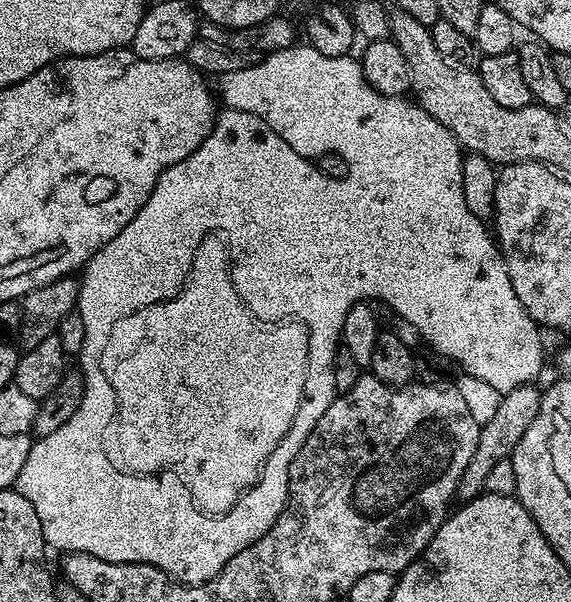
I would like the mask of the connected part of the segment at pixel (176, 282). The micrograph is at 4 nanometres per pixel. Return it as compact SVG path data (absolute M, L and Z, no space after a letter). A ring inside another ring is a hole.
M301 43L294 47L286 47L284 50L272 51L266 54L262 61L253 66L253 71L249 71L249 87L259 87L259 95L261 95L259 101L263 105L261 109L267 109L267 103L273 103L273 101L279 103L279 99L285 99L285 103L293 103L291 111L301 113L301 115L295 115L295 117L317 119L317 121L311 121L311 123L319 125L321 129L311 131L313 137L317 137L332 153L338 154L344 161L349 163L349 173L341 179L326 176L310 158L302 156L301 153L291 149L261 117L254 116L253 113L249 112L223 109L218 112L215 127L209 133L209 137L205 137L205 141L201 141L201 145L197 149L193 149L193 153L189 153L189 157L185 157L185 161L177 161L177 165L169 165L169 169L165 169L165 173L161 173L153 193L149 193L149 201L145 201L145 205L141 205L141 209L133 217L133 221L129 221L129 225L125 225L125 229L121 229L121 233L117 233L117 237L113 237L113 241L109 241L100 251L93 253L93 257L81 271L79 305L77 308L77 314L81 317L81 325L85 325L85 339L77 356L77 362L79 362L77 367L78 370L83 372L83 380L85 381L83 400L77 409L77 413L73 413L73 417L66 421L65 425L61 425L49 436L41 436L32 442L29 455L25 460L25 465L21 468L17 482L17 490L23 494L25 501L29 501L29 505L33 505L33 509L37 509L37 518L41 520L41 533L43 534L44 543L47 544L48 548L55 550L56 547L59 553L76 551L77 553L87 553L101 561L148 563L154 567L159 567L166 575L171 576L172 579L178 579L180 583L196 584L207 583L213 577L217 577L217 573L221 573L221 569L225 569L228 561L237 553L241 553L241 549L253 545L253 541L261 541L261 537L265 537L265 533L269 533L269 529L273 529L277 517L281 517L281 513L287 507L289 465L293 465L293 457L297 457L297 453L301 453L301 445L305 445L309 433L313 433L313 425L317 425L317 421L321 421L325 409L329 409L329 405L333 405L337 394L335 382L333 381L333 361L335 360L336 351L341 346L341 332L345 325L345 313L349 313L349 309L353 309L353 305L357 302L380 299L381 302L388 303L409 326L416 327L419 330L420 337L437 354L444 355L445 358L452 359L455 363L460 363L466 374L481 378L486 384L493 385L493 388L499 392L506 393L526 383L534 384L536 382L535 378L539 375L539 370L543 367L543 339L539 336L539 331L541 332L540 324L536 323L534 317L528 313L525 305L521 305L521 301L517 301L517 293L513 293L513 281L509 281L509 273L503 264L503 254L499 251L488 224L484 220L473 217L473 213L469 213L469 205L465 205L465 193L463 192L463 157L465 151L455 140L453 133L449 129L445 129L445 125L441 125L441 121L437 121L428 111L424 111L420 105L408 98L383 95L373 89L367 78L364 77L362 62L358 58L351 55L328 57L318 52L317 49L313 49L308 43ZM231 227L243 227L243 231L251 231L251 239L243 239L243 255L247 255L247 263L243 263L243 259L239 259L239 243L235 243L235 235L231 235ZM99 431L103 431L101 437L103 437L107 455L110 455L110 459L114 464L118 464L119 473L123 477L131 477L131 479L119 479L119 475L115 475L115 471L111 471L111 467L107 467L107 459L103 459L103 451L99 451ZM262 467L261 479L259 483L255 483L255 478L258 477L259 470ZM167 475L179 479L179 483L183 485L183 497L187 499L187 503L183 503L183 499L179 499L179 487L175 487L175 495L171 495L171 483L159 483L159 499L151 499L151 495L155 495L155 483L135 483L135 479L137 481L153 481L153 479L161 479L161 477L167 477Z

